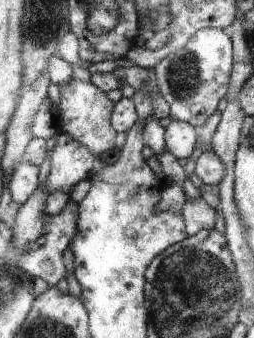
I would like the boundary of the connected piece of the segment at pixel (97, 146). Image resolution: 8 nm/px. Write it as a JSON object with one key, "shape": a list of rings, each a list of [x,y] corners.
{"shape":[[[77,79],[62,91],[60,119],[63,133],[70,135],[76,142],[85,145],[97,158],[116,147],[116,134],[110,119],[114,103],[92,82]]]}

